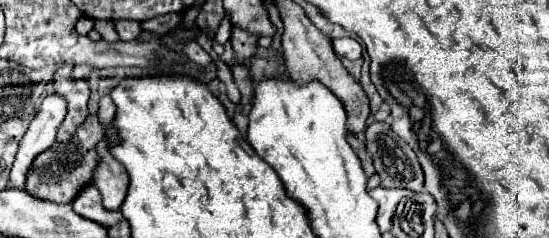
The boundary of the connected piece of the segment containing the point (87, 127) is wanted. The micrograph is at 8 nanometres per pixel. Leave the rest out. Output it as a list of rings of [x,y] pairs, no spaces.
[[[88,116],[86,122],[76,132],[76,138],[68,142],[68,146],[52,146],[50,150],[44,150],[36,156],[36,162],[32,164],[32,170],[28,172],[26,190],[34,196],[40,196],[44,200],[52,202],[72,202],[72,194],[84,186],[84,182],[90,182],[92,170],[98,164],[98,156],[94,152],[94,146],[98,140],[104,138],[104,130],[96,116]]]

